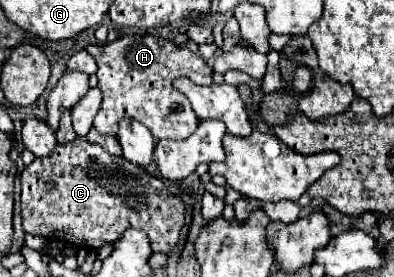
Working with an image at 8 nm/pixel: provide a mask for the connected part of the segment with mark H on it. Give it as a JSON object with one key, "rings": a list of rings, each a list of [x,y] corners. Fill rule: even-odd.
{"rings":[[[122,36],[102,46],[88,44],[86,50],[98,62],[98,86],[104,92],[100,112],[94,118],[96,130],[102,134],[116,134],[116,124],[122,118],[134,118],[146,124],[156,140],[184,140],[196,130],[198,118],[186,96],[182,96],[172,82],[174,78],[186,76],[196,84],[212,84],[213,70],[186,46],[178,46],[160,36]]]}

